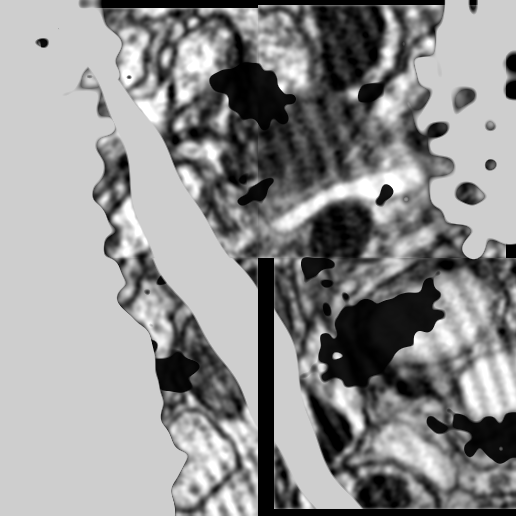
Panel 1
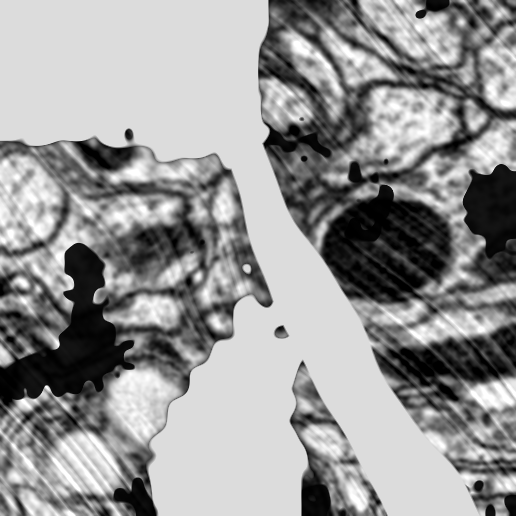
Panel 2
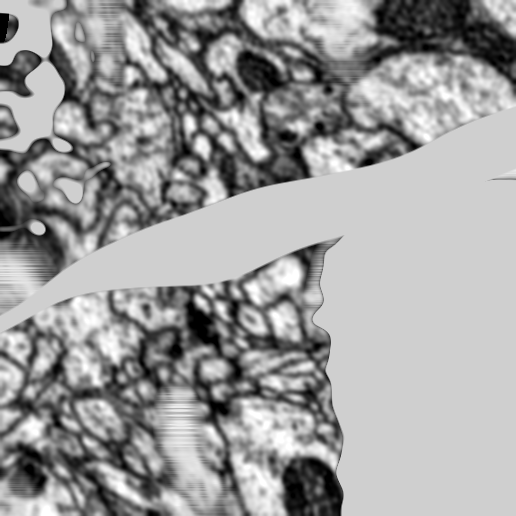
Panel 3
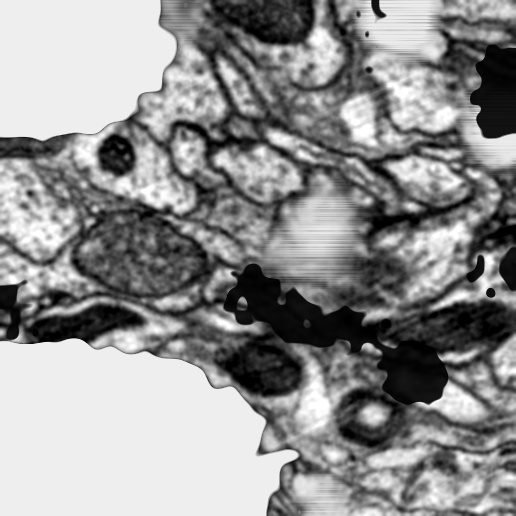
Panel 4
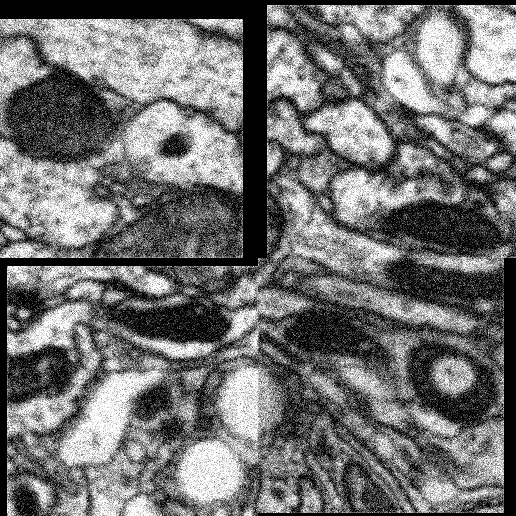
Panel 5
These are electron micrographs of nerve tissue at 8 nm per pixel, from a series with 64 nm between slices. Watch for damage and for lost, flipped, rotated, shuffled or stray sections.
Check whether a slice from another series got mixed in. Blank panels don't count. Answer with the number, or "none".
3

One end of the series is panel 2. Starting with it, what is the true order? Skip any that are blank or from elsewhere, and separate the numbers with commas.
2, 1, 4, 5

